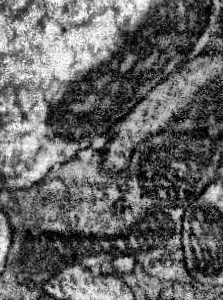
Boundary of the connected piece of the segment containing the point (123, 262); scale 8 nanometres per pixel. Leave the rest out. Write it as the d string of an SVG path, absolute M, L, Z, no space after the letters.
M118 256L112 261L113 269L119 276L133 272L136 262L133 256Z

